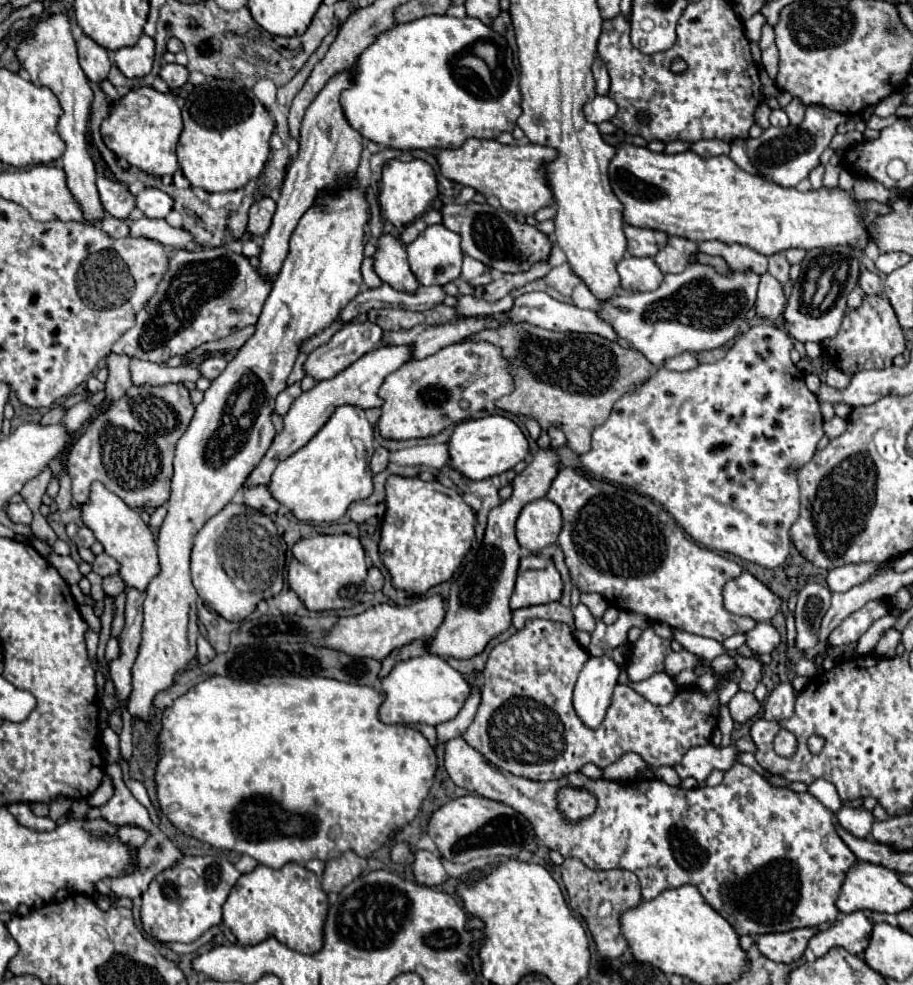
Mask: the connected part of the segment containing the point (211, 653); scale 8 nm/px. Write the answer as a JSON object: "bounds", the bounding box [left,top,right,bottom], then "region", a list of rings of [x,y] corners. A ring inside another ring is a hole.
{"bounds":[197,636,215,664],"region":[[[199,636],[197,638],[197,660],[199,660],[199,664],[207,664],[209,660],[213,660],[215,658],[215,650],[213,650],[213,646],[207,642],[207,638],[203,638],[203,636]]]}

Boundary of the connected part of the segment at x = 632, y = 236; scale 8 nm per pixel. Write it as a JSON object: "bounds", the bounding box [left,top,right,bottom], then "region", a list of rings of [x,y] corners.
{"bounds":[625,224,669,256],"region":[[[625,224],[625,236],[627,236],[627,252],[631,256],[655,256],[669,240],[665,232],[637,228],[629,224]]]}

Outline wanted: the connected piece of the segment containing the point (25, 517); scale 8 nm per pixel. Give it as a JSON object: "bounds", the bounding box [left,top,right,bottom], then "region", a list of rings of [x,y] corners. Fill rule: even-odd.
{"bounds":[5,502,33,524],"region":[[[9,502],[9,504],[5,506],[5,510],[7,510],[7,516],[11,518],[11,522],[23,522],[23,524],[31,524],[33,514],[31,514],[31,510],[27,508],[27,504],[25,504],[25,502],[19,502],[19,504]]]}

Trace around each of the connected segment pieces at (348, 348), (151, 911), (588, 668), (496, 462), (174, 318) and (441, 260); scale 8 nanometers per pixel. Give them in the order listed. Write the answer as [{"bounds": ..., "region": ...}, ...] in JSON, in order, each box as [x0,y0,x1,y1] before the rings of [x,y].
[{"bounds":[305,322,383,380],"region":[[[371,322],[345,324],[327,344],[313,350],[305,362],[305,372],[315,380],[327,380],[343,372],[381,342],[383,330]]]},{"bounds":[141,856,241,942],"region":[[[185,856],[173,868],[161,872],[143,894],[141,922],[149,936],[159,942],[193,942],[205,930],[221,924],[221,906],[241,874],[219,856]]]},{"bounds":[573,656,619,730],"region":[[[609,656],[589,658],[583,666],[573,690],[573,708],[587,728],[595,730],[603,722],[617,678],[619,666]]]},{"bounds":[447,414,529,480],"region":[[[499,414],[459,422],[453,428],[453,434],[451,434],[447,446],[449,446],[451,468],[469,480],[485,480],[485,478],[501,474],[501,472],[513,470],[515,464],[525,460],[529,454],[529,444],[527,444],[527,438],[523,436],[521,428],[513,420],[499,416]]]},{"bounds":[111,246,271,362],"region":[[[227,246],[199,248],[193,252],[179,250],[177,254],[173,254],[171,262],[169,262],[169,270],[163,276],[157,292],[147,302],[147,306],[137,314],[135,326],[129,328],[113,344],[111,352],[125,354],[129,358],[149,360],[149,362],[165,362],[167,358],[171,358],[175,354],[187,354],[205,342],[219,340],[239,328],[255,324],[269,292],[271,292],[269,280],[259,276],[257,270],[249,264],[249,260],[243,254],[231,252]]]},{"bounds":[407,224,463,286],"region":[[[435,224],[435,226],[427,226],[409,246],[407,246],[407,254],[409,254],[409,266],[411,272],[417,276],[417,280],[423,286],[433,286],[433,284],[449,284],[455,282],[461,274],[461,260],[463,260],[463,252],[459,248],[461,236],[447,230],[443,224]]]}]

